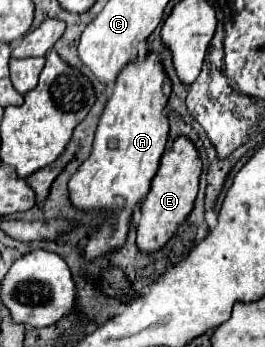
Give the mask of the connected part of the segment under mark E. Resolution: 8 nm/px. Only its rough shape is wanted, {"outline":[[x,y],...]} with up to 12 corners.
{"outline":[[169,142],[141,208],[137,246],[167,244],[193,210],[203,162]]}

